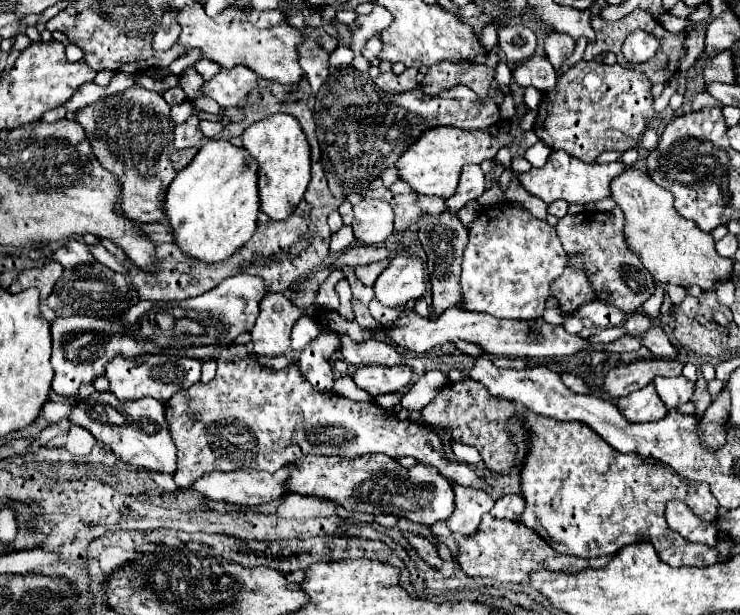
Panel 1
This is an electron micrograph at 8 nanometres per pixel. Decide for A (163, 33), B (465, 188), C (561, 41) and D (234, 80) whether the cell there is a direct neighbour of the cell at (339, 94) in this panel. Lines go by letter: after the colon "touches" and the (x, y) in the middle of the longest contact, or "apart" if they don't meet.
A: apart
B: apart
C: apart
D: apart

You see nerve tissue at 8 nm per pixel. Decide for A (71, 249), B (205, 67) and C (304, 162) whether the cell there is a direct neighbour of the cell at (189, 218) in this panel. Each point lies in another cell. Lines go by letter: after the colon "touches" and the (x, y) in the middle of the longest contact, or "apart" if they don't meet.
A: apart
B: apart
C: touches (258, 174)

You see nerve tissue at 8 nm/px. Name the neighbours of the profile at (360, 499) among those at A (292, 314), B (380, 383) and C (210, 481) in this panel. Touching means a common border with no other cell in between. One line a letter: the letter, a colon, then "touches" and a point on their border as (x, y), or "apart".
A: apart
B: apart
C: touches (285, 479)

